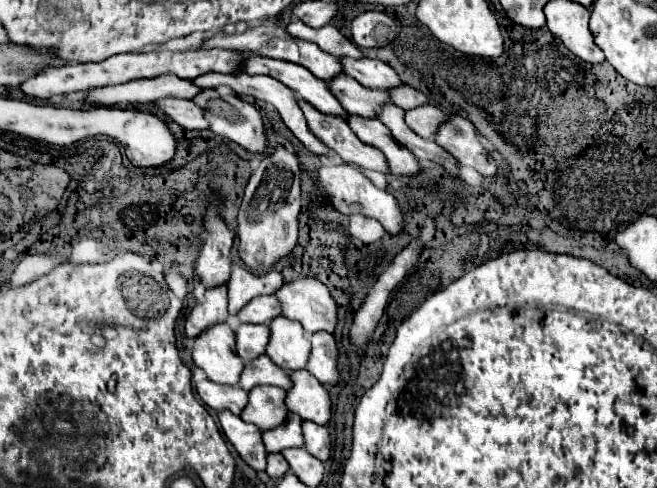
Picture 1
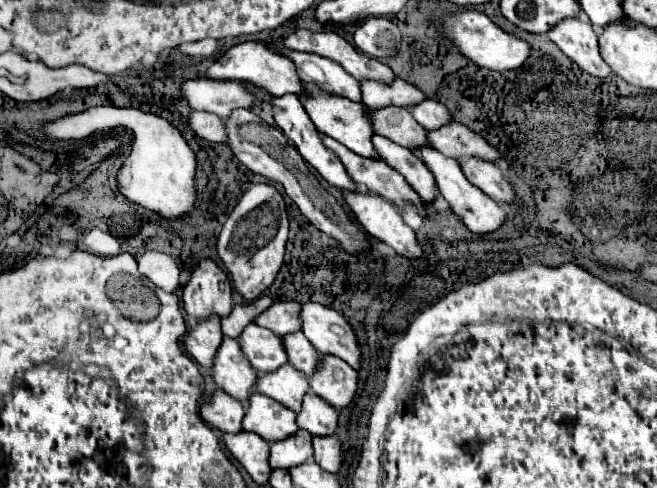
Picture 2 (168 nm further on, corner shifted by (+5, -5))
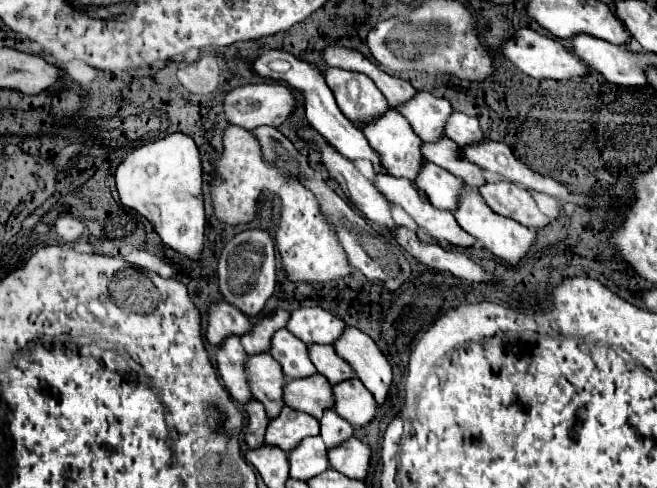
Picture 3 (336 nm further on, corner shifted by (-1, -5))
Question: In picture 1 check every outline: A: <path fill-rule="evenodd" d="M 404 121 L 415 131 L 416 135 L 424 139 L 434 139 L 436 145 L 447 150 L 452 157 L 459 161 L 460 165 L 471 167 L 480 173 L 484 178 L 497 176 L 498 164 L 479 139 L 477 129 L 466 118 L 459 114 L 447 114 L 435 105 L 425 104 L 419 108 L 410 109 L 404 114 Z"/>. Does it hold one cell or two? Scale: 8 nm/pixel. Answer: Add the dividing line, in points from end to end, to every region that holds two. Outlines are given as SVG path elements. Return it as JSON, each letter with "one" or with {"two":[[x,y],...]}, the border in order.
{"A":{"two":[[448,114],[447,119],[435,131],[434,138]]}}

